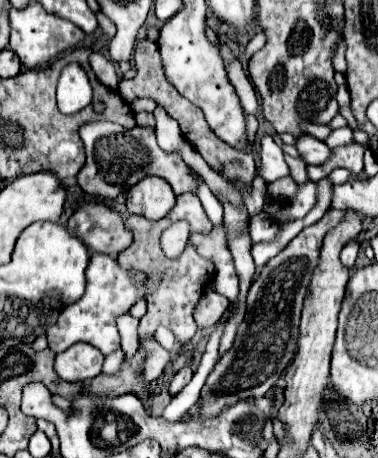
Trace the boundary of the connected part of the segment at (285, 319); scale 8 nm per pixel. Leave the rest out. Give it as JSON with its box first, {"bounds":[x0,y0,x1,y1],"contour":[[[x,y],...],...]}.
{"bounds":[200,210,342,416],"contour":[[[328,210],[316,224],[304,228],[290,244],[274,256],[252,282],[246,296],[246,316],[238,326],[236,340],[228,352],[224,352],[210,372],[200,394],[200,416],[216,416],[222,408],[232,406],[246,398],[266,396],[276,386],[278,378],[296,354],[296,342],[300,336],[300,312],[308,294],[314,264],[320,258],[320,244],[340,220],[342,210]]]}

